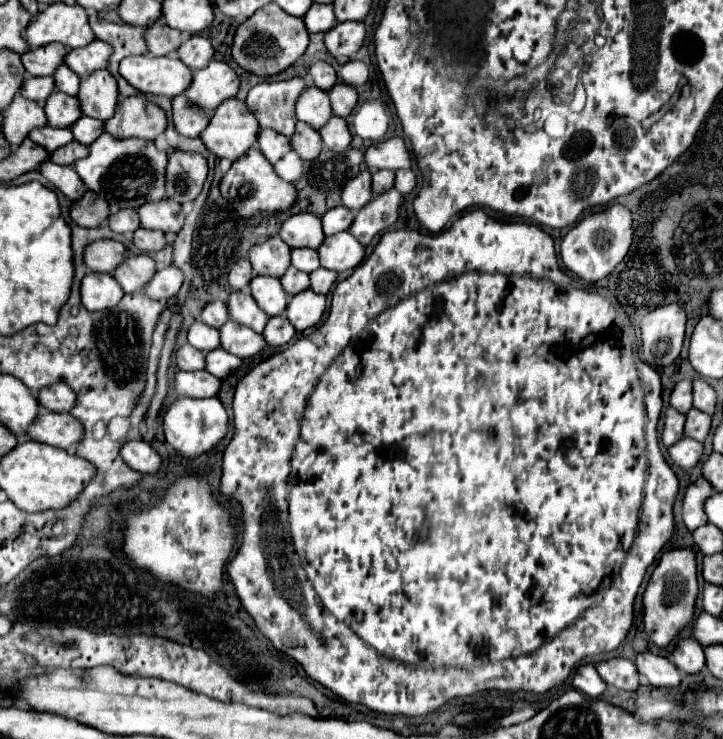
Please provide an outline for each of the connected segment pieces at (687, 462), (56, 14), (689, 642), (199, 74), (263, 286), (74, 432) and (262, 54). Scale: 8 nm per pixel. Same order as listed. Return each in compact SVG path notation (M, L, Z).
M681 438L667 452L669 452L669 458L675 466L689 470L699 462L699 458L703 454L703 444L693 438Z
M55 2L33 16L23 38L29 48L39 48L49 42L61 42L67 48L81 48L95 36L89 28L87 12L81 6Z
M693 638L679 640L671 652L671 660L685 674L697 674L705 666L703 646L697 644L697 640L693 640Z
M211 60L209 66L195 70L185 96L205 112L213 112L225 98L233 98L239 92L239 78L225 62Z
M253 276L249 282L249 292L255 298L257 306L267 316L279 316L287 308L287 296L281 288L279 278L271 276Z
M41 412L27 428L27 436L35 442L73 450L81 440L81 422L65 412Z
M271 2L237 28L231 54L233 60L245 72L257 76L275 76L293 66L293 62L305 52L307 44L309 44L309 34L305 32L303 20L297 16L289 16L287 12L281 12L281 8L277 8L277 4Z

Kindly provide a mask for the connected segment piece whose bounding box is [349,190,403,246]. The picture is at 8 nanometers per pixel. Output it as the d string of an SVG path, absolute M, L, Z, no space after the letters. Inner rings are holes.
M397 190L383 192L381 196L375 196L369 204L365 204L353 218L353 224L349 226L349 232L363 244L367 246L381 230L389 228L397 216L399 216L399 206L403 202L403 194Z

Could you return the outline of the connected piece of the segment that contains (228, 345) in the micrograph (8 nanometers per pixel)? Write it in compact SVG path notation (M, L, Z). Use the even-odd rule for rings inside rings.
M233 320L225 322L219 328L219 340L221 340L223 350L233 352L239 358L251 358L265 348L265 340L261 334L257 334L251 328L245 328Z

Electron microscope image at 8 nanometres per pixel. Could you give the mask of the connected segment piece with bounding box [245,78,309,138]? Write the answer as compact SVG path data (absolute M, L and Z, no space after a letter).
M291 78L283 82L261 82L253 86L247 94L247 108L253 112L261 128L277 130L283 136L291 136L295 128L293 104L301 94L301 88L307 88L309 80Z

